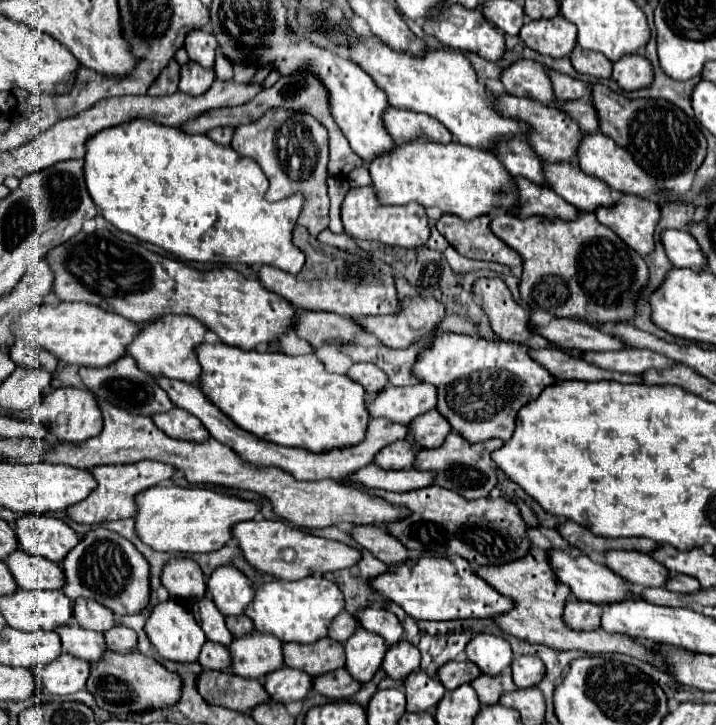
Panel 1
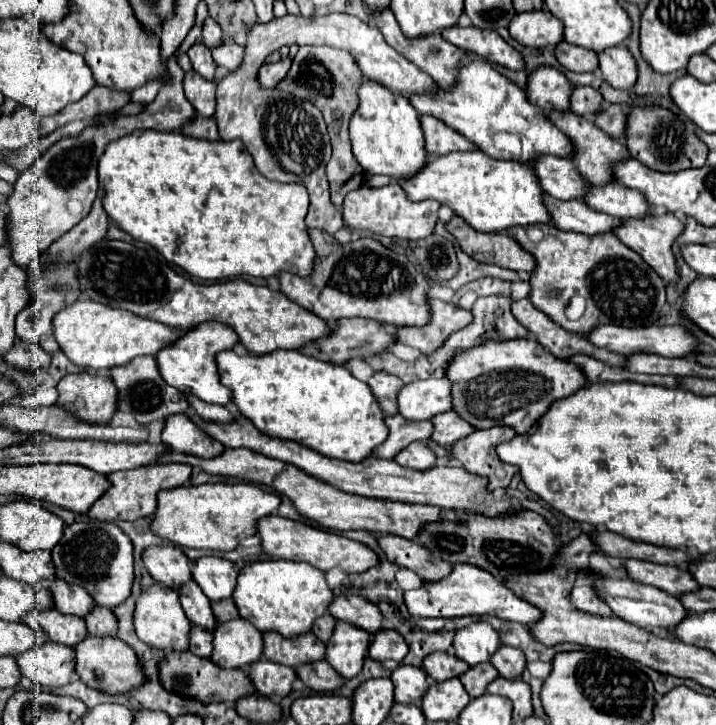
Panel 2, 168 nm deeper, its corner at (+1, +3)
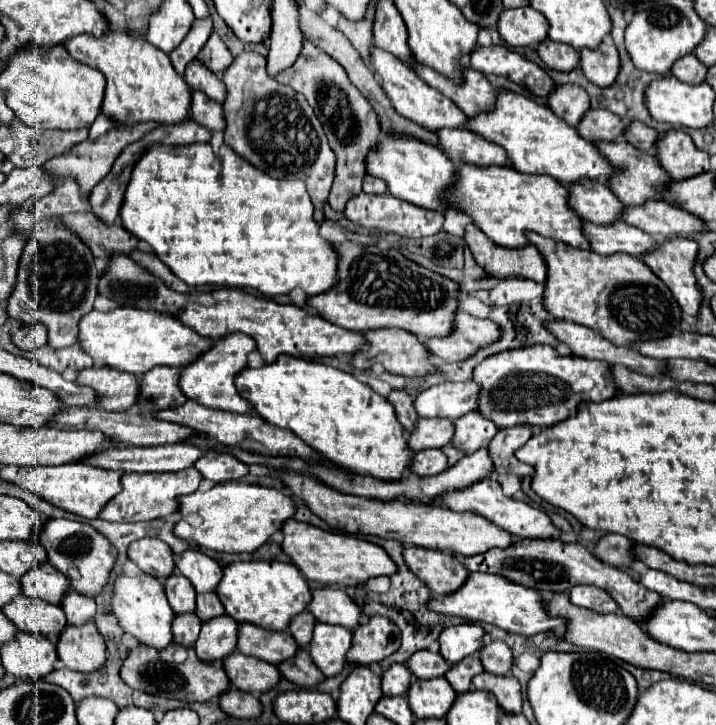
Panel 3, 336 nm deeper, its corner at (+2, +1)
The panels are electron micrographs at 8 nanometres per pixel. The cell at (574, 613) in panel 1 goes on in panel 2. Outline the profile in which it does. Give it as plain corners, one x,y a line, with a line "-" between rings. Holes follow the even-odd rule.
577,583
571,591
571,601
581,611
587,611
593,615
605,615
605,617
611,615
609,605
597,595
595,587
589,583

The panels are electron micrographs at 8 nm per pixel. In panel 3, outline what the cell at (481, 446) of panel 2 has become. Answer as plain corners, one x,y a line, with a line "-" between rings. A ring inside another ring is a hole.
530,425
498,429
498,433
492,437
492,443
488,443
488,453
492,455
492,463
496,467
496,473
500,473
500,475
512,473
518,477
532,475
534,469
514,457
514,451
520,445
524,445
530,439
530,435
532,435

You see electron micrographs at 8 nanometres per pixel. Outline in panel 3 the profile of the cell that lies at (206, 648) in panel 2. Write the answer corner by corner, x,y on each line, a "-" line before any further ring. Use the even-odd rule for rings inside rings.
194,613
176,615
176,619
172,623
174,643
178,643
182,647
192,647
200,635
200,627
202,627
202,621
198,619
198,615
194,615

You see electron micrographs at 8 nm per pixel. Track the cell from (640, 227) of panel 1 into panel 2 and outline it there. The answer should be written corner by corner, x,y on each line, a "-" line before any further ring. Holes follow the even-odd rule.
663,213
663,215
653,217
653,221
625,221
625,229
621,229
621,233
617,233
617,237
629,249
639,253
649,263
649,267
653,267
657,271
657,275
665,283
679,283
679,271
677,271
677,263
675,263
675,255
673,255
673,243
683,231
685,231
683,223
673,213

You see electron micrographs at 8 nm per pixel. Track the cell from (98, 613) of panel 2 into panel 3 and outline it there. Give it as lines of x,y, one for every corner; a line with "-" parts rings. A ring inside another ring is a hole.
74,589
68,591
68,595
62,601
62,609
68,617
70,625
84,625
88,621
94,621
96,615
96,603
90,597
84,597
80,593
76,593

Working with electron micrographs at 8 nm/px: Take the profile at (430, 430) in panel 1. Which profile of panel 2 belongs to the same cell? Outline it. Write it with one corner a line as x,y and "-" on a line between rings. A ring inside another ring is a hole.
449,411
449,413
441,413
437,417
431,419
435,425
435,433
433,433
433,441
437,441
443,447
451,447
453,443
457,443
459,439
465,439
467,435
471,435
475,429
463,419
459,417
459,413

